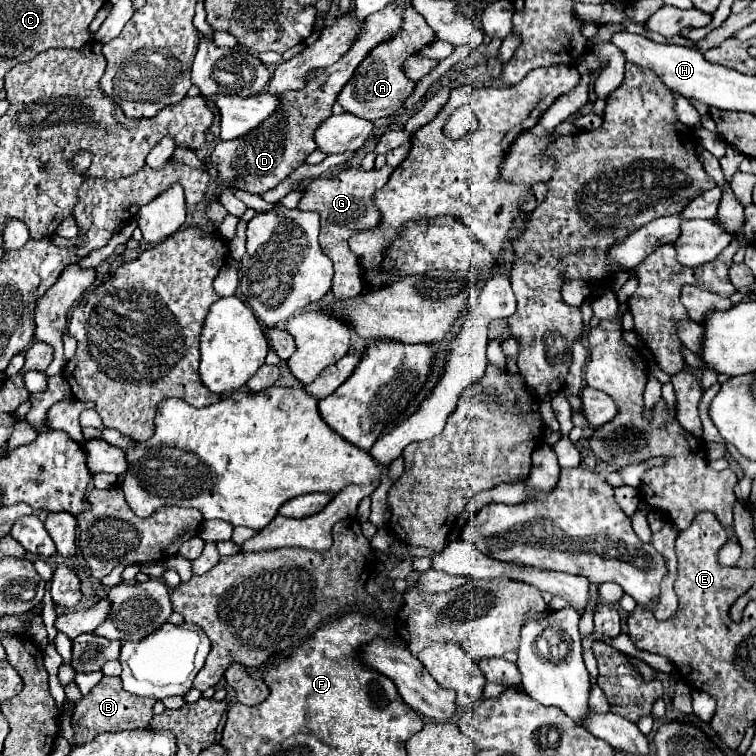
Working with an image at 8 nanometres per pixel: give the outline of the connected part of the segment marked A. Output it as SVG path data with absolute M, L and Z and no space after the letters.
M409 4L405 8L405 18L403 18L401 34L397 34L397 38L391 38L389 42L383 42L383 46L377 46L375 50L371 50L371 54L357 66L353 78L339 92L337 102L343 106L345 112L349 112L353 116L361 116L361 118L371 120L371 122L377 120L377 118L391 116L393 112L403 108L403 100L415 88L415 82L409 80L403 74L403 62L409 56L417 54L417 50L425 48L433 38L435 38L435 32L425 24L423 16L417 14L413 10L413 6Z

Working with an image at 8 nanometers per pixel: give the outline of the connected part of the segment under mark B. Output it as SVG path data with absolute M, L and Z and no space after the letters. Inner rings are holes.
M103 676L101 682L75 704L73 712L73 728L75 728L75 740L77 744L91 742L97 734L103 732L119 732L119 730L143 730L151 722L151 708L157 700L155 698L143 698L133 696L121 686L119 676Z

